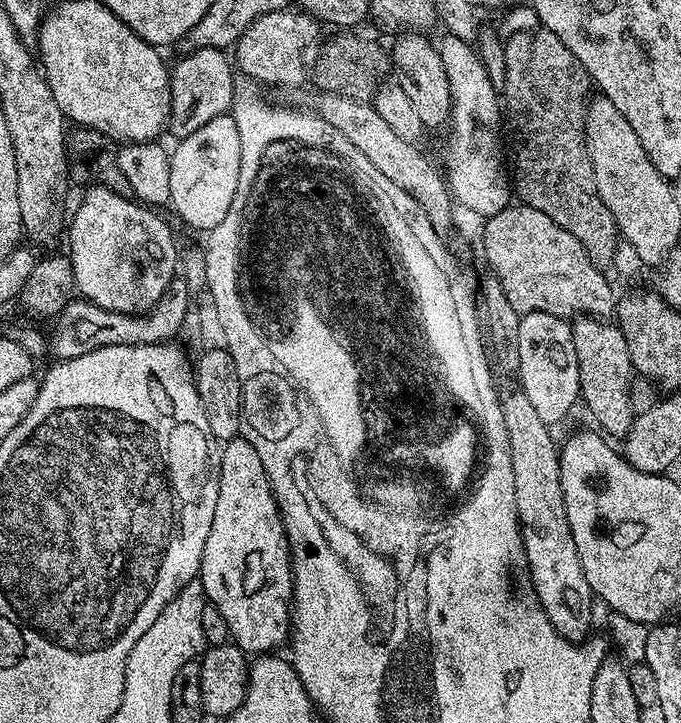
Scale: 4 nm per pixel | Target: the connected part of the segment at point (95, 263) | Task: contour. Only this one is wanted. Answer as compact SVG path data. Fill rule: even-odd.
M92 186L87 189L88 193L80 200L80 205L76 208L76 213L72 216L72 225L67 225L66 236L68 232L68 249L67 258L72 264L74 270L74 282L76 283L76 292L81 297L90 302L94 302L94 306L102 306L102 310L114 310L118 314L126 314L127 316L139 316L148 313L154 305L158 302L158 298L162 298L162 294L170 286L172 277L177 275L177 259L178 259L178 245L176 240L172 237L172 232L168 229L168 224L159 216L159 211L153 210L151 207L145 206L135 199L127 196L120 196L114 190L109 188L101 188L99 186Z

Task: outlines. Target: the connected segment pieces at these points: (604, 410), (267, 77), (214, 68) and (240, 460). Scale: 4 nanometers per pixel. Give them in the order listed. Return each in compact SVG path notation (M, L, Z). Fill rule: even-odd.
M579 315L571 321L571 326L574 354L578 358L580 400L588 407L589 414L600 423L598 428L601 433L623 438L630 430L634 415L630 406L634 369L626 338L622 338L622 330L615 322L595 316Z
M299 10L262 14L248 27L234 46L235 67L239 71L241 68L244 71L241 73L257 85L281 84L284 88L292 88L295 84L306 80L309 75L310 57L321 43L320 28L322 29L321 21ZM312 47L314 47L313 52ZM308 55L310 55L309 60Z
M207 48L197 52L189 52L179 57L181 60L171 65L170 79L172 82L172 115L170 117L170 132L176 138L194 134L194 130L206 126L210 118L225 115L232 107L232 95L236 89L237 77L234 73L234 64L227 51L218 48Z
M242 438L227 441L223 445L223 448L224 453L219 453L218 456L220 466L218 506L214 506L214 522L210 522L210 534L206 538L206 550L202 550L202 562L200 563L198 579L204 587L207 603L213 604L218 610L218 614L222 614L222 618L228 627L231 643L236 644L246 654L272 654L280 650L283 644L285 647L286 641L290 636L290 625L292 622L292 556L288 553L286 530L284 529L284 523L276 505L276 499L272 493L272 487L266 478L266 470L262 466L262 458L258 458L258 450L254 450L254 446L250 446L250 442L246 442Z

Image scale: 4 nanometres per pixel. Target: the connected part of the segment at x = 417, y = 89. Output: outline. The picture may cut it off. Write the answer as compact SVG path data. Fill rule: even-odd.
M405 31L395 38L396 45L391 45L390 55L394 69L394 80L402 86L406 98L422 118L425 129L440 128L452 118L452 99L450 98L450 78L446 78L446 66L442 66L440 49L427 40L427 35L419 31Z

